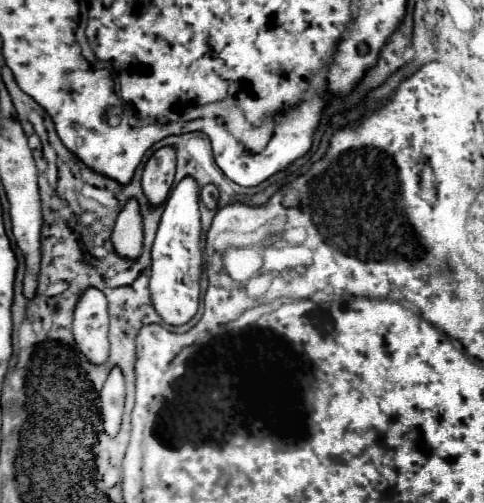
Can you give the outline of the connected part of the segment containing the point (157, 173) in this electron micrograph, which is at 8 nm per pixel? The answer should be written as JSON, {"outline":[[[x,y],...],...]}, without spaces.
{"outline":[[[163,147],[147,161],[143,171],[143,193],[151,207],[159,207],[167,201],[175,179],[175,149]]]}

